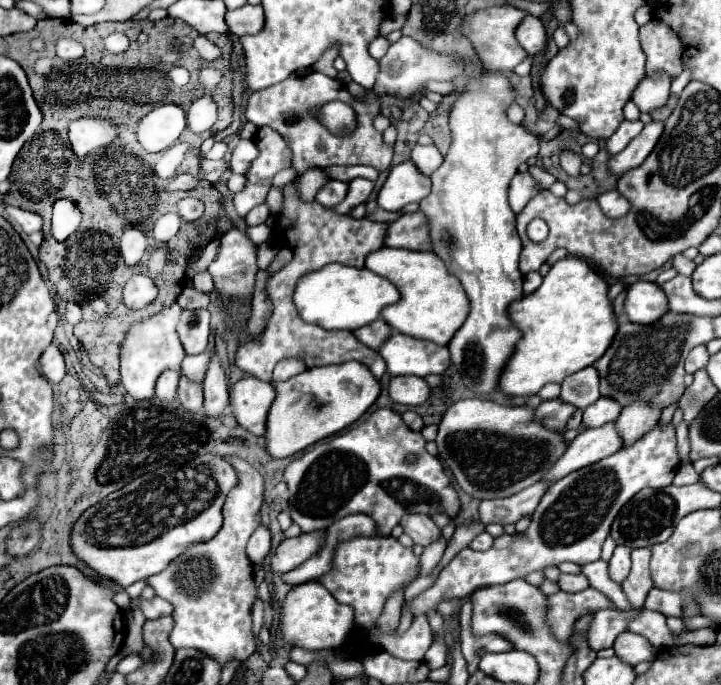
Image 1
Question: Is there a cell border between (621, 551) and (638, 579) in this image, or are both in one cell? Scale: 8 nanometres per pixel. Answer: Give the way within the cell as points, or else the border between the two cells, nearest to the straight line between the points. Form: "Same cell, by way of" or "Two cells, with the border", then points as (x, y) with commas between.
Two cells, with the border (621, 584), (627, 578), (627, 575), (630, 573), (632, 567), (632, 561), (630, 558), (632, 550)

